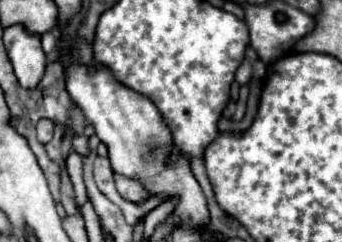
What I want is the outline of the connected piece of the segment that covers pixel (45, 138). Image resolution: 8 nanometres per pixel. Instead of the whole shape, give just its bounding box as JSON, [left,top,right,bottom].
[36,119,54,143]

